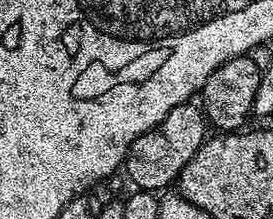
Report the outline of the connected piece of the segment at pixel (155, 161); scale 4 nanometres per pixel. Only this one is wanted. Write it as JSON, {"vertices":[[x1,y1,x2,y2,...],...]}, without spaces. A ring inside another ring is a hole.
{"vertices":[[189,101,172,108,172,112,168,112,168,116,156,124,156,128,144,132,144,136,137,138,130,146,124,163,124,174,126,170,131,187,151,192,162,192,173,187,184,164,196,156,207,137,208,123,201,105]]}

